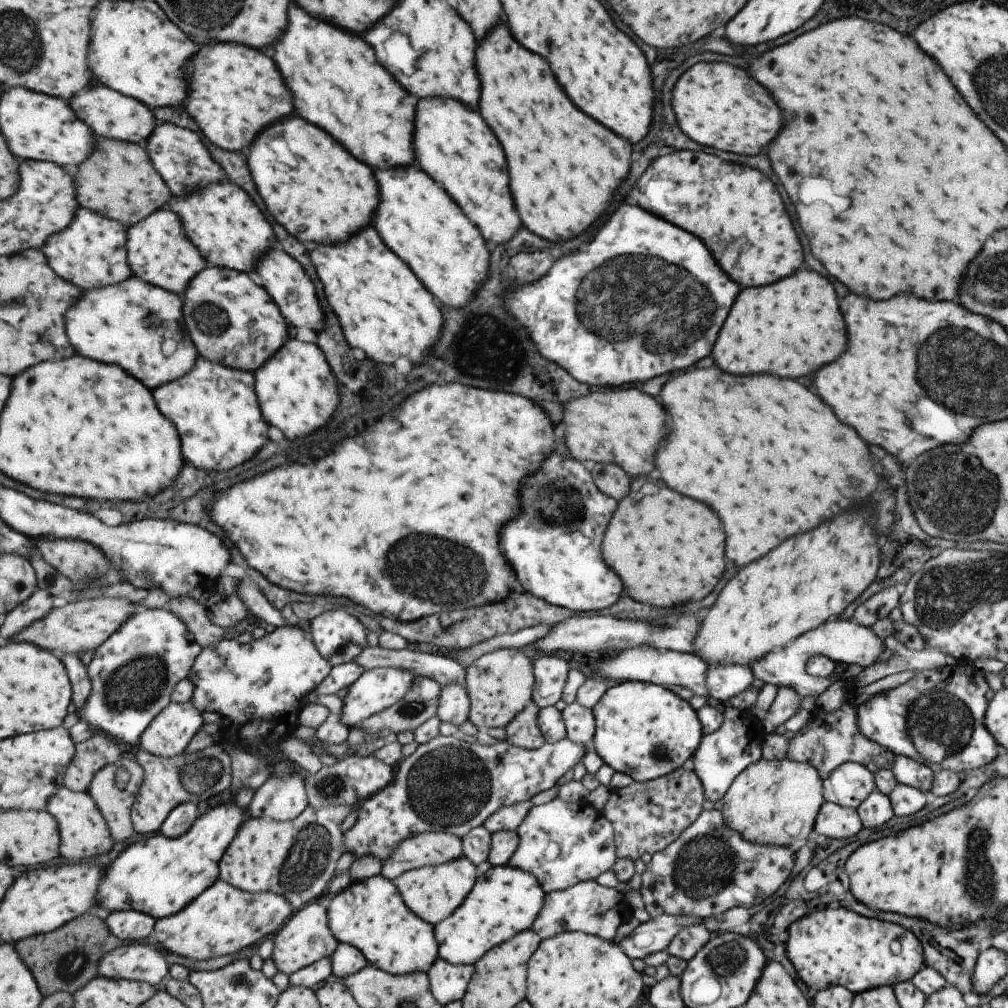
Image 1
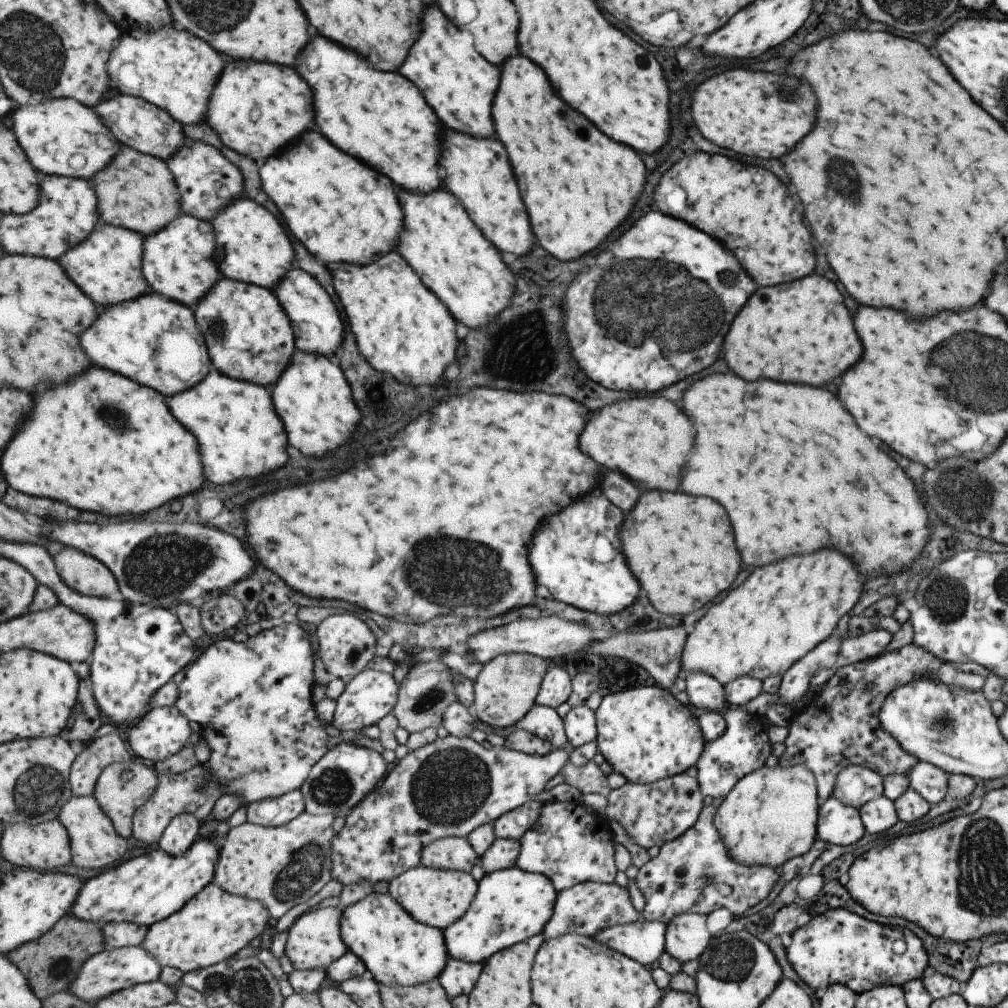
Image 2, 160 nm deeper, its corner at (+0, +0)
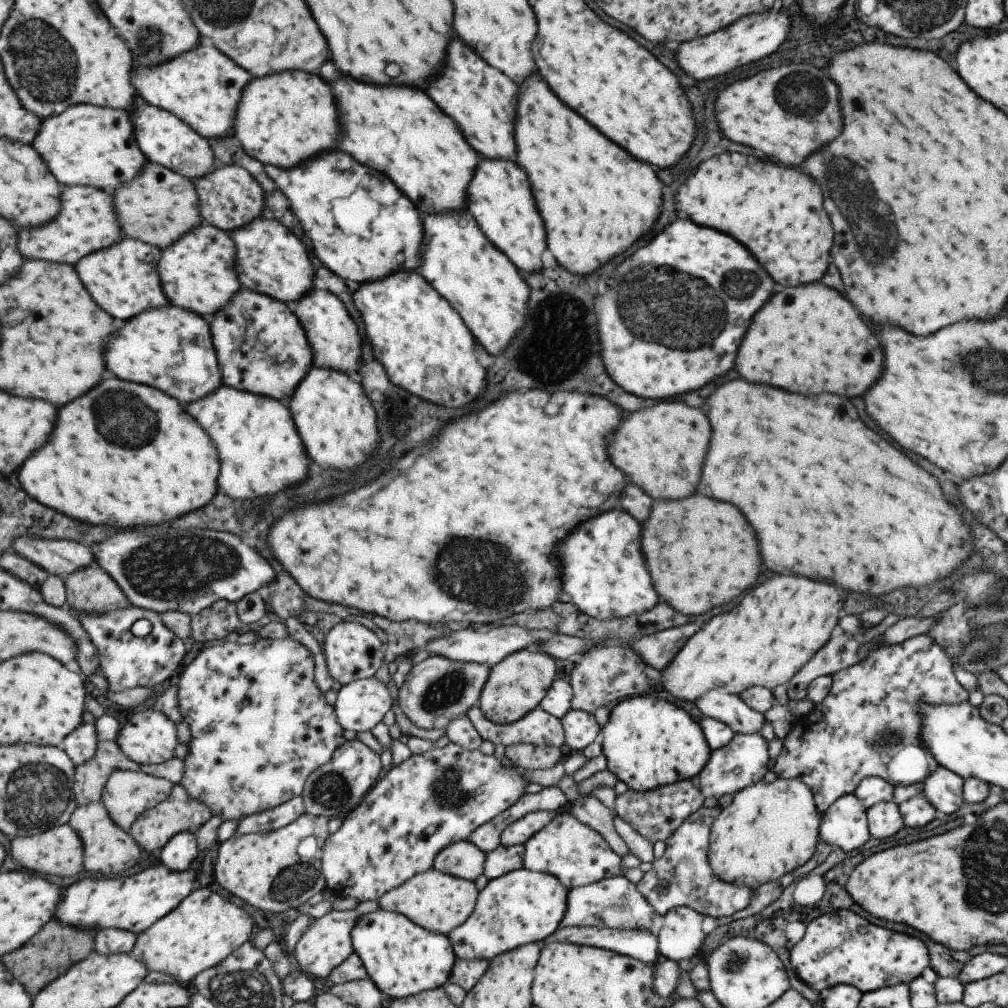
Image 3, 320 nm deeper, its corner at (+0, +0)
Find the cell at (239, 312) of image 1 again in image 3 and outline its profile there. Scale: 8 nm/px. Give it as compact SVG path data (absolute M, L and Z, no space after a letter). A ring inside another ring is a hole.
M243 289L228 307L208 320L224 384L288 404L314 366L308 332L291 308L263 293Z

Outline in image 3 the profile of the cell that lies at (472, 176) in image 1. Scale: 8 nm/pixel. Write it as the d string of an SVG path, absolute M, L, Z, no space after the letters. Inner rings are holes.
M483 160L469 186L469 210L477 216L477 222L485 228L489 240L493 240L517 268L527 272L537 272L541 268L539 258L545 250L545 230L535 210L527 176L519 166L503 160Z

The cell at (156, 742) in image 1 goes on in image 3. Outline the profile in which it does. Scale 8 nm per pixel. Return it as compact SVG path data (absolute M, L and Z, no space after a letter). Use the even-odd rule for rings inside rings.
M149 708L143 712L131 714L124 727L118 731L116 741L120 744L121 750L137 764L158 765L175 756L175 748L180 743L178 734L175 722L169 720L160 710Z

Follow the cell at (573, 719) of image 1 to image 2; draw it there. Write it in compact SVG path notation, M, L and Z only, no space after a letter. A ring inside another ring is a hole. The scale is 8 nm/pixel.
M585 705L571 707L562 719L566 741L577 748L596 737L594 712Z

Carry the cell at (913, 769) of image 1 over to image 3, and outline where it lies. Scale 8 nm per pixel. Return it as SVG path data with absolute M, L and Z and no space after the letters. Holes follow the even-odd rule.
M941 765L924 780L923 796L937 812L953 814L964 802L962 786L964 779Z

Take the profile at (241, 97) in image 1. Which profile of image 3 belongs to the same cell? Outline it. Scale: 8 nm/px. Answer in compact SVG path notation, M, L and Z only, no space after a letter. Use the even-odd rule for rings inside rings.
M281 72L281 74L267 76L263 80L253 80L245 88L245 98L238 108L233 135L241 141L249 156L266 165L275 165L284 169L295 168L303 160L309 160L319 152L339 150L341 112L339 112L333 88L329 88L329 84L325 84L321 76L311 76L307 72Z

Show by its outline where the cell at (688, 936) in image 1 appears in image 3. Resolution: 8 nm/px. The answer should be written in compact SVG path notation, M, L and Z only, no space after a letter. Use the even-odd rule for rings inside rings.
M689 907L667 911L656 936L658 952L675 962L697 954L706 935L701 931L701 920L703 915Z

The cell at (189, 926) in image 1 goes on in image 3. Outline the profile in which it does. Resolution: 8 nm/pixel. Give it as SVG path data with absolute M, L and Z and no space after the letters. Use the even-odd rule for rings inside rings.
M208 887L197 889L176 908L171 911L164 919L156 922L148 931L141 933L137 939L137 944L130 952L132 957L143 961L150 971L159 971L167 973L180 982L194 982L197 975L205 972L207 969L217 966L223 962L237 950L241 944L245 944L247 940L252 940L254 936L253 920L251 916L239 908L233 902L227 902L225 898L221 898L219 894L215 894Z

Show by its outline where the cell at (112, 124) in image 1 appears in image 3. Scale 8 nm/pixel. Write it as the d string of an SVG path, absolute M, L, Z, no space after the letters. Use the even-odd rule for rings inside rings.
M139 101L130 112L136 128L137 140L149 161L165 165L167 168L189 177L192 181L206 177L218 167L219 162L210 139L201 136L200 132L191 128L176 114L145 101Z

